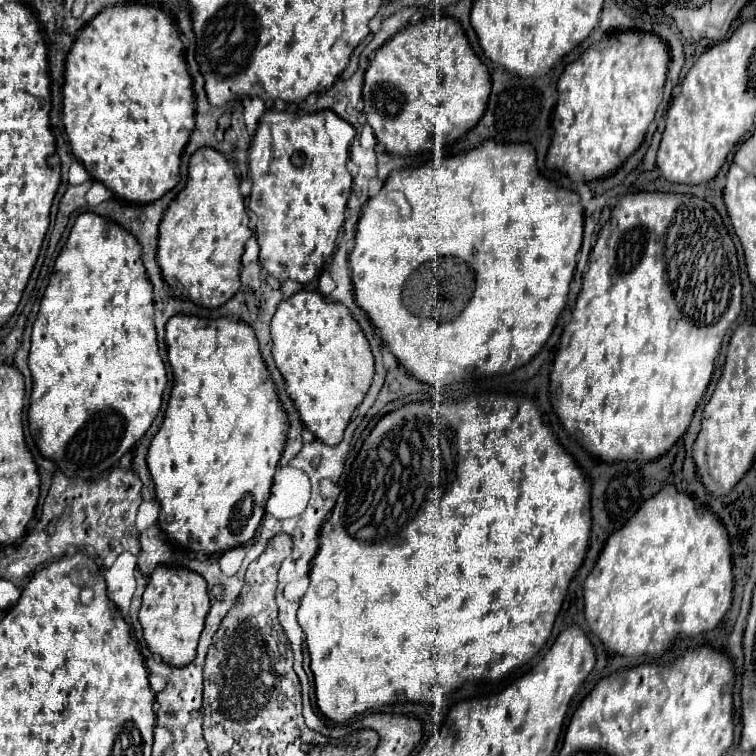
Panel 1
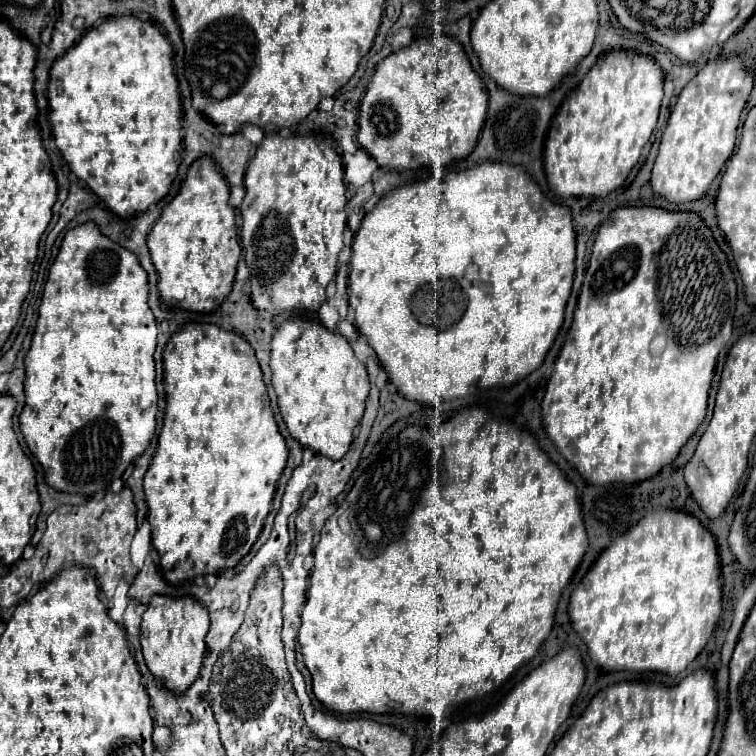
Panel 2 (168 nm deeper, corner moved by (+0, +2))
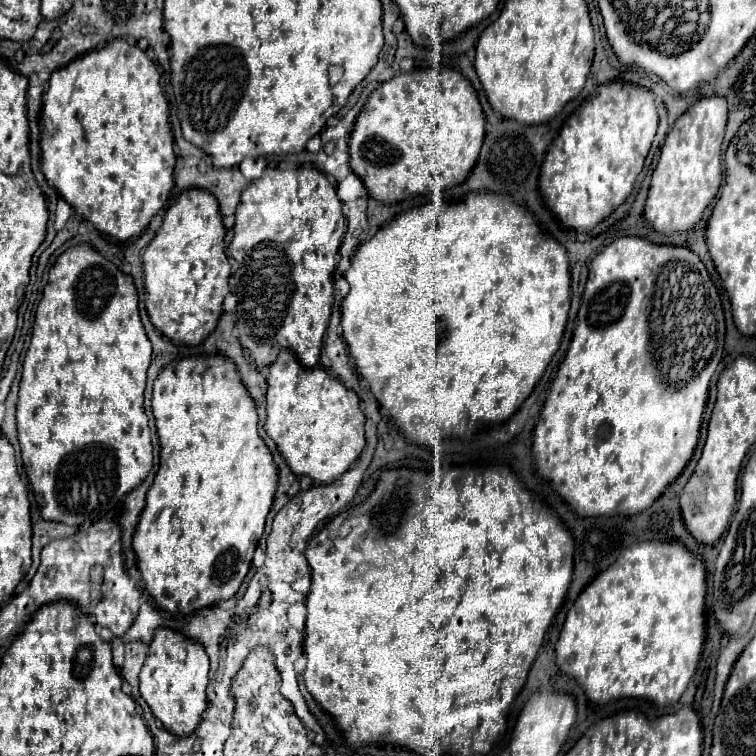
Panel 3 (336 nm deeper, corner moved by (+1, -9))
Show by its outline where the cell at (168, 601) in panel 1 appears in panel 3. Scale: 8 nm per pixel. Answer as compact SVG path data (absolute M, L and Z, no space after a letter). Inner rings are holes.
M156 628L148 646L148 656L140 672L140 694L152 708L154 716L166 726L166 730L186 736L196 730L200 716L206 708L208 686L208 654L200 642L190 640L178 630Z

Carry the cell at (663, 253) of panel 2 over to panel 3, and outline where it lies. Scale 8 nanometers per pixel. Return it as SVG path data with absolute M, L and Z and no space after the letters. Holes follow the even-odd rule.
M620 236L610 246L600 250L590 262L590 276L582 294L582 304L576 318L576 330L566 352L564 362L558 368L558 374L550 386L550 394L544 402L542 416L534 428L534 460L538 474L548 478L554 490L580 514L580 516L614 516L626 514L632 516L648 508L664 488L684 470L688 460L694 454L698 444L700 424L704 406L708 400L708 384L712 374L716 372L722 360L724 346L724 306L716 284L712 282L708 268L700 260L700 256L688 246L670 246L670 244L652 244L640 236Z

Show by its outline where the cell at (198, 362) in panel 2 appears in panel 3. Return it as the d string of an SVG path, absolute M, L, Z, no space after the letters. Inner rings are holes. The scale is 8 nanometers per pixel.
M224 354L186 356L170 362L154 380L152 412L160 440L160 468L146 492L146 506L132 546L138 556L142 584L156 604L170 612L190 614L238 592L274 502L278 466L258 434L256 402L246 392L234 362Z

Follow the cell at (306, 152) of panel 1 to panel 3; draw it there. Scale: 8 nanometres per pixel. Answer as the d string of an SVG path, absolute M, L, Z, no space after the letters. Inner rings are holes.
M298 166L298 168L290 168L290 170L280 170L280 168L264 168L262 176L258 180L252 180L248 184L248 188L242 192L242 204L238 206L236 210L236 224L234 224L234 240L230 244L230 254L236 262L236 270L232 274L232 280L234 280L234 286L236 286L236 292L238 292L238 308L236 308L236 330L238 330L238 338L240 338L240 344L244 346L244 350L248 352L250 360L254 364L258 364L260 368L262 366L270 366L280 348L288 348L296 354L298 360L304 362L304 366L316 366L318 364L318 356L320 356L320 348L322 348L322 336L328 328L328 320L330 320L330 308L332 308L332 300L334 300L334 270L336 270L336 262L338 262L338 248L340 248L340 242L342 242L342 236L346 232L346 220L344 220L344 214L342 214L342 202L336 194L336 188L334 184L328 180L328 176L314 168L314 166Z

